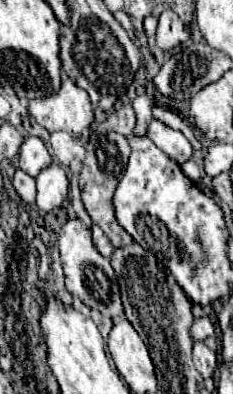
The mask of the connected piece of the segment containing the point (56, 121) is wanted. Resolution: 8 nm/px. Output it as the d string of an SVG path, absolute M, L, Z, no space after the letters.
M67 76L57 94L43 100L31 100L29 114L49 132L65 130L73 136L81 136L93 122L89 94L83 88L77 88Z

